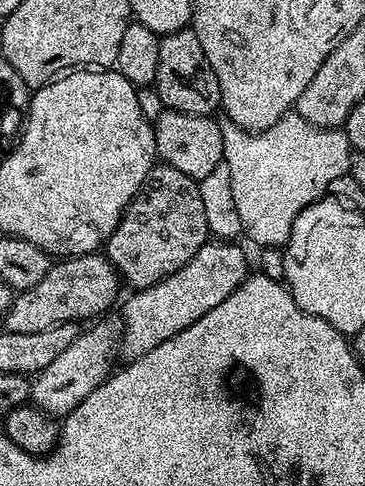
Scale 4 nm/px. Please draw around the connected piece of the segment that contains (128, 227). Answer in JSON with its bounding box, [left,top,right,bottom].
[105,164,208,291]

